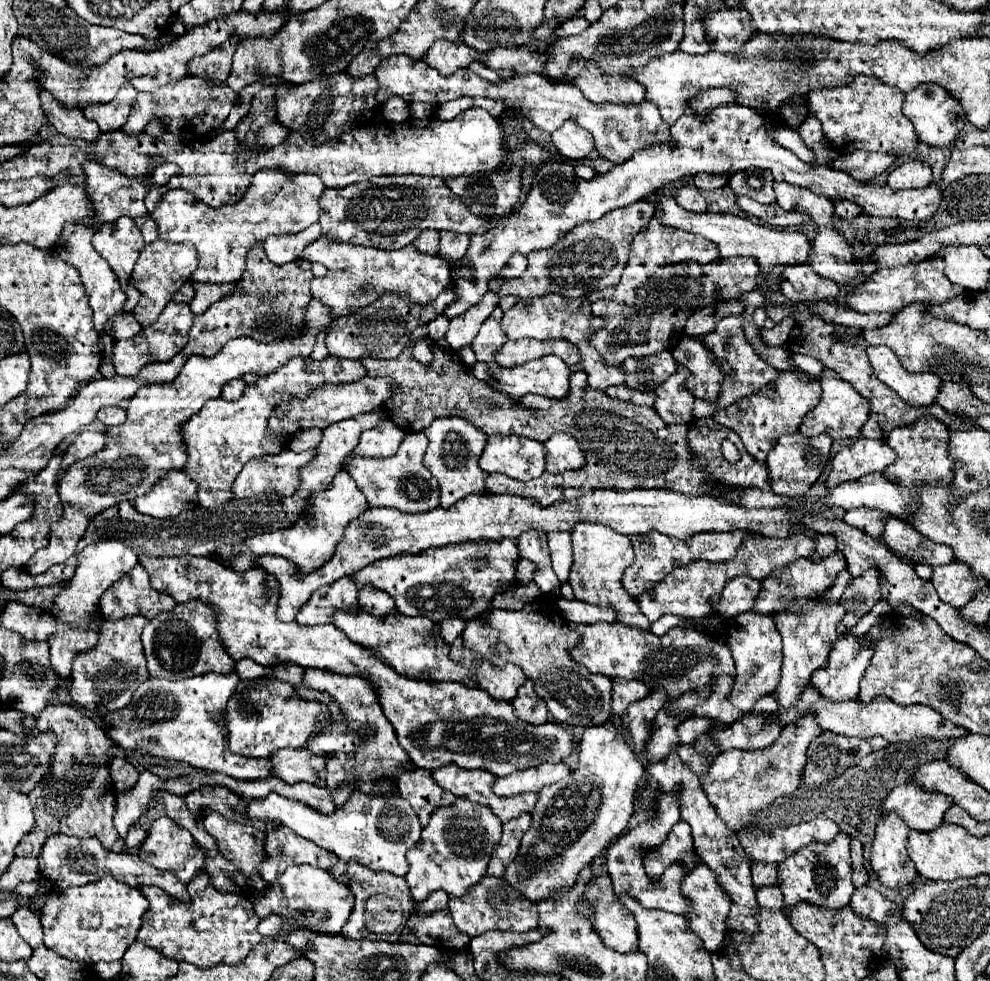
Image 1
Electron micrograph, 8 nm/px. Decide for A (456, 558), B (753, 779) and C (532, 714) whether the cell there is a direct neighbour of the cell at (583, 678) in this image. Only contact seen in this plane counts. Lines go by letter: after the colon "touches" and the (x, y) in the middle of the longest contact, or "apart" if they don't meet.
A: touches (477, 616)
B: apart
C: touches (540, 696)

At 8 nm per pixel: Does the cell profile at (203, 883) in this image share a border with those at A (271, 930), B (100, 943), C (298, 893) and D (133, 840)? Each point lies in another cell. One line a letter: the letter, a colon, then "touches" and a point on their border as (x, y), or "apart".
A: touches (258, 929)
B: touches (144, 913)
C: touches (254, 909)
D: apart

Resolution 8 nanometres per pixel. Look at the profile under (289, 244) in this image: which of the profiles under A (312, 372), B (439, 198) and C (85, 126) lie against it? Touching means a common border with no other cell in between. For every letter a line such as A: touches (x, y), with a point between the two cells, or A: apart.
A: apart
B: touches (320, 228)
C: apart

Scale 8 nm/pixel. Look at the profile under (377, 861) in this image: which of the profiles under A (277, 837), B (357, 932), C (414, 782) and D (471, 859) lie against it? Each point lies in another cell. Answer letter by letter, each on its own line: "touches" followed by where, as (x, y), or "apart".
A: touches (315, 843)
B: touches (375, 870)
C: touches (407, 801)
D: touches (410, 849)

